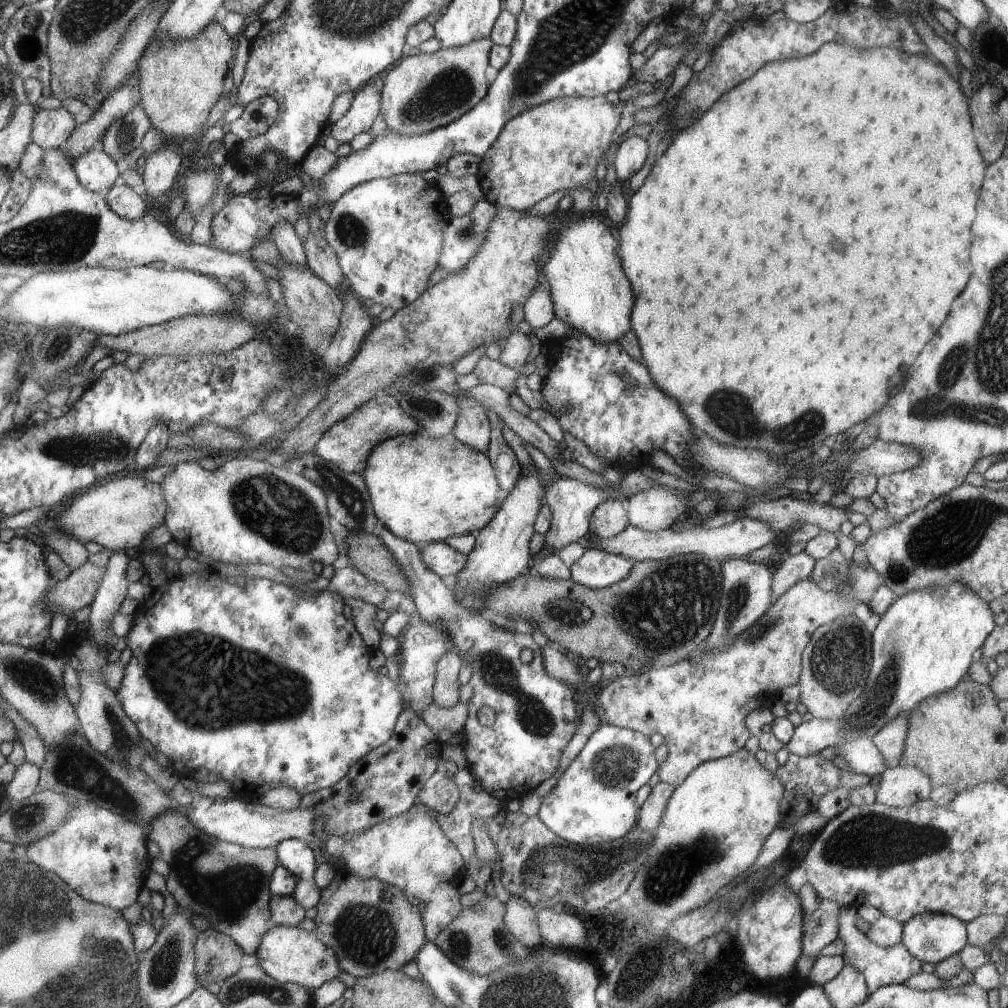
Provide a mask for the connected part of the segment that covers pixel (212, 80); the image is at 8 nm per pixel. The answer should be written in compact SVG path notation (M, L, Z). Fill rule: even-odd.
M216 22L210 23L198 36L192 39L152 40L151 47L143 52L139 60L139 105L151 117L152 126L168 140L189 141L202 134L203 125L207 123L210 110L223 96L224 78L232 66L228 65L234 56L233 38Z

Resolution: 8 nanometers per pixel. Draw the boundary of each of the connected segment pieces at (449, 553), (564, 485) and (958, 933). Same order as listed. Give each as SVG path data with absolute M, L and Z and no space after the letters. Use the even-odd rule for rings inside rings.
M444 541L429 542L420 546L424 562L439 577L458 575L466 566L468 557Z
M561 476L547 484L547 504L552 511L551 527L545 534L543 550L546 553L556 554L565 546L576 541L584 542L589 538L589 522L594 509L606 499L615 499L610 492L602 492L582 481Z
M922 913L903 924L901 943L918 960L938 964L969 944L967 926L952 915Z

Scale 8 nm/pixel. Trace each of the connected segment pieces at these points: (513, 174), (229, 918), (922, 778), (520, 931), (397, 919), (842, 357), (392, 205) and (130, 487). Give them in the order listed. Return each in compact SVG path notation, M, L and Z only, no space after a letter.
M604 95L552 99L509 120L490 150L481 156L476 172L483 198L498 207L529 211L536 202L558 190L584 186L598 192L594 170L604 158L622 118L624 101L616 106Z
M172 809L162 813L154 819L149 826L147 838L156 842L161 850L161 857L169 862L170 872L165 874L165 885L185 909L190 909L193 914L207 916L217 931L227 934L245 953L252 954L258 951L262 944L263 936L271 929L268 920L271 919L271 874L278 867L278 852L275 848L254 848L244 845L218 840L208 833L197 829L188 820L184 812Z
M898 764L881 774L876 800L889 807L909 807L919 800L928 799L933 790L931 778L921 770Z
M510 895L506 908L506 923L511 933L528 948L544 946L540 927L537 923L537 909L522 897Z
M336 871L330 883L321 889L321 897L315 907L315 935L335 950L341 969L352 976L367 977L386 969L400 970L407 962L414 960L423 948L425 922L422 922L422 912L408 902L407 896L399 888L379 878L361 879L352 873Z
M834 42L834 44L830 44L830 43L826 43L826 44L824 44L824 48L820 48L820 52L814 52L814 54L812 54L812 56L806 56L806 58L802 58L802 57L800 57L800 58L793 58L793 59L788 59L788 60L781 60L781 61L776 61L776 62L775 62L775 63L768 63L768 64L765 64L765 65L764 65L764 66L763 66L763 67L762 67L762 68L760 68L760 70L759 70L759 71L758 71L758 72L756 72L756 74L755 74L755 75L754 75L754 76L752 76L752 78L749 78L749 79L746 79L746 80L745 80L745 81L744 81L744 82L743 82L743 83L740 83L740 84L738 84L738 86L735 86L735 87L734 87L734 88L732 88L732 92L730 92L730 91L728 91L728 92L727 92L727 93L726 93L726 94L724 94L724 96L722 96L722 98L720 98L720 100L718 100L718 102L716 102L716 103L715 103L715 104L714 104L714 106L712 106L712 107L711 107L711 108L710 108L710 109L709 109L709 110L708 110L708 111L706 111L706 112L704 112L704 114L703 114L703 115L702 115L702 116L699 116L699 117L698 117L698 118L697 118L697 119L696 119L696 120L694 120L694 123L693 123L693 124L690 124L690 126L688 126L688 127L684 127L684 128L683 128L683 130L682 130L682 132L680 132L680 133L679 133L679 134L678 134L678 135L676 135L676 138L674 138L674 140L672 140L672 143L671 143L671 144L670 144L670 145L669 145L669 146L668 146L668 149L667 149L667 152L664 152L664 154L662 154L662 157L661 157L661 158L660 158L660 159L659 159L659 160L658 160L658 161L656 161L656 162L655 162L655 164L654 164L654 166L653 166L653 167L652 167L652 170L651 170L651 172L650 172L650 174L649 174L649 175L648 175L648 177L647 177L647 178L646 178L646 180L645 180L645 183L644 183L644 184L643 184L643 185L642 185L642 186L641 186L641 187L640 187L640 188L639 188L639 190L636 190L636 192L634 192L634 194L632 194L632 198L630 198L630 201L629 201L629 202L628 202L628 204L627 204L627 207L628 207L628 214L627 214L627 217L626 217L626 218L625 218L625 223L624 223L624 224L623 224L623 225L621 225L621 226L620 226L620 228L619 228L619 230L620 230L620 248L621 248L621 254L622 254L622 258L621 258L621 260L624 260L624 266L623 266L623 268L624 268L624 272L628 272L628 278L630 278L630 280L632 280L632 288L636 288L636 312L632 312L632 330L634 330L634 334L636 334L636 336L638 336L638 342L640 342L640 348L642 348L642 358L643 358L643 362L644 362L644 364L646 364L646 368L648 368L648 369L649 369L649 370L650 370L650 373L651 373L651 376L652 376L652 377L653 377L653 378L654 378L654 379L655 379L655 383L656 383L656 384L657 384L657 385L658 385L658 386L659 386L659 387L660 387L660 388L661 388L661 389L663 389L663 391L664 391L664 392L665 392L665 393L667 393L667 395L668 395L668 396L671 396L671 397L675 397L675 399L676 399L676 400L677 400L677 401L678 401L678 404L679 404L679 405L680 405L680 408L681 408L681 409L683 409L683 411L684 411L684 412L685 412L685 413L687 413L687 415L688 415L688 416L689 416L689 417L690 417L690 419L691 419L691 423L692 423L692 424L693 424L693 425L695 425L695 430L696 430L696 431L698 431L698 432L699 432L699 434L703 434L703 435L708 435L708 436L710 436L710 438L712 438L712 439L713 439L713 440L714 440L714 441L717 441L717 442L718 442L718 443L722 443L722 444L723 444L723 445L734 445L734 446L736 446L736 447L738 447L738 448L741 448L741 449L760 449L760 450L763 450L763 451L764 451L764 452L767 452L767 453L771 453L771 454L772 454L772 455L775 455L775 456L776 456L776 457L780 457L780 458L784 458L784 456L785 456L785 455L786 455L786 454L790 454L790 452L796 452L796 449L798 449L798 448L810 448L810 447L813 447L813 448L817 448L817 447L818 447L818 446L820 446L820 445L821 445L821 444L822 444L822 443L826 443L826 442L830 442L830 441L831 441L831 439L832 439L832 438L835 438L835 437L836 437L836 436L837 436L837 434L842 434L842 432L844 432L844 431L845 431L845 430L848 430L848 428L850 428L850 427L851 427L851 426L854 426L854 424L858 424L858 422L862 422L862 420L865 420L865 421L866 421L866 418L868 418L868 417L870 417L870 416L875 416L875 415L876 415L876 414L877 414L877 413L879 413L879 412L880 412L880 411L882 411L882 410L883 410L883 408L884 408L884 407L886 407L886 406L887 406L887 404L886 404L886 402L890 402L890 400L891 400L891 398L892 398L892 397L894 397L894 396L895 396L895 394L896 394L896 393L898 393L898 392L899 392L899 390L900 390L900 389L901 389L901 388L902 388L902 387L903 387L903 382L904 382L904 381L905 381L905 380L906 380L906 372L908 372L908 368L910 368L910 366L912 366L912 362L914 362L914 360L916 360L916 358L918 358L918 354L920 354L920 352L922 352L922 348L924 348L924 344L928 344L928 342L930 342L930 340L932 340L932 338L934 338L934 336L936 336L936 332L938 332L938 328L940 328L940 326L942 326L942 324L944 324L944 320L946 320L946 316L948 316L948 312L950 312L950 304L952 304L952 302L954 302L954 300L956 300L956 296L958 296L958 295L959 295L959 294L960 294L960 292L962 292L962 290L964 290L964 288L966 288L966 284L968 284L968 278L970 278L970 272L972 272L972 270L970 270L970 248L972 248L972 234L970 234L970 226L972 226L972 222L974 222L974 212L976 212L976 210L974 210L974 208L976 208L976 202L978 202L978 196L980 196L980 188L982 188L982 180L984 180L984 172L986 172L986 162L984 162L984 158L982 158L982 154L980 154L980 150L978 150L978 146L976 146L976 140L974 140L974 130L972 130L972 122L970 122L970 118L971 118L971 116L970 116L970 114L968 114L968 100L969 100L969 99L968 99L968 98L967 98L967 97L966 97L966 96L964 96L964 92L962 92L962 90L960 90L960 83L959 83L959 79L955 79L955 78L954 78L954 77L953 77L953 74L952 74L952 73L951 73L951 72L950 72L950 71L949 71L949 70L948 70L948 69L947 69L947 68L946 68L946 67L945 67L945 66L944 66L944 65L943 65L943 64L942 64L942 63L941 63L941 62L940 62L940 61L935 61L935 60L934 60L934 59L933 59L933 57L932 57L932 56L930 56L930 55L923 55L923 54L908 54L908 52L902 52L902 50L900 50L900 49L897 49L897 48L894 48L894 47L884 47L884 48L868 48L868 50L860 50L860 48L852 48L852 46L846 46L846 44L838 44L838 42Z
M406 173L372 179L345 192L340 200L332 204L330 218L322 226L321 234L338 254L346 286L353 288L361 299L372 300L397 313L427 290L428 278L440 265L443 238L451 220L447 197L437 184L428 182L423 173Z
M124 474L88 491L76 493L62 517L54 520L61 529L84 544L90 540L114 552L138 551L148 535L165 522L166 514L167 499L160 484L144 477Z

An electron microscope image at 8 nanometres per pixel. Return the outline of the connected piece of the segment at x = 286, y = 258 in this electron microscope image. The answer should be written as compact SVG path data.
M282 221L275 224L269 238L276 244L284 263L297 269L307 268L307 256L303 242L289 222Z

